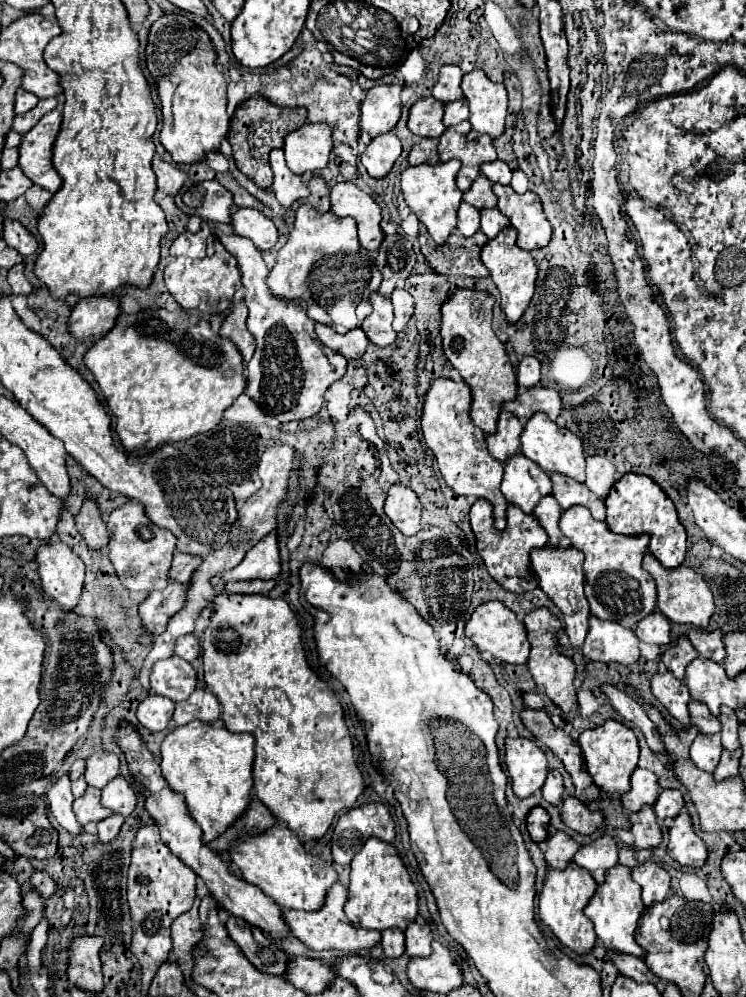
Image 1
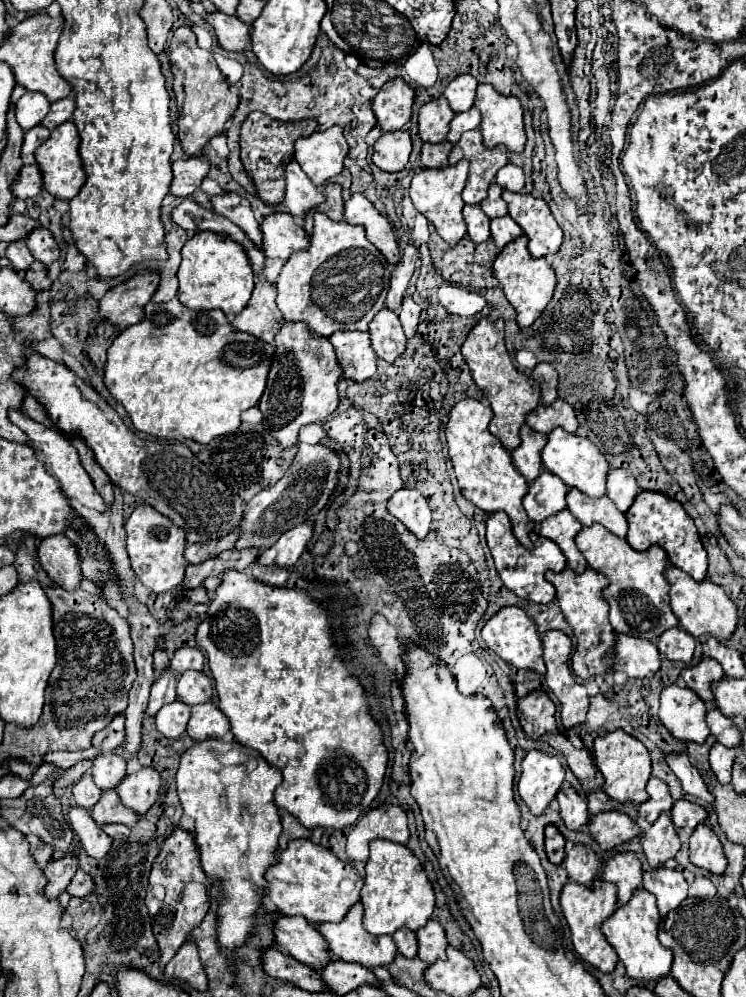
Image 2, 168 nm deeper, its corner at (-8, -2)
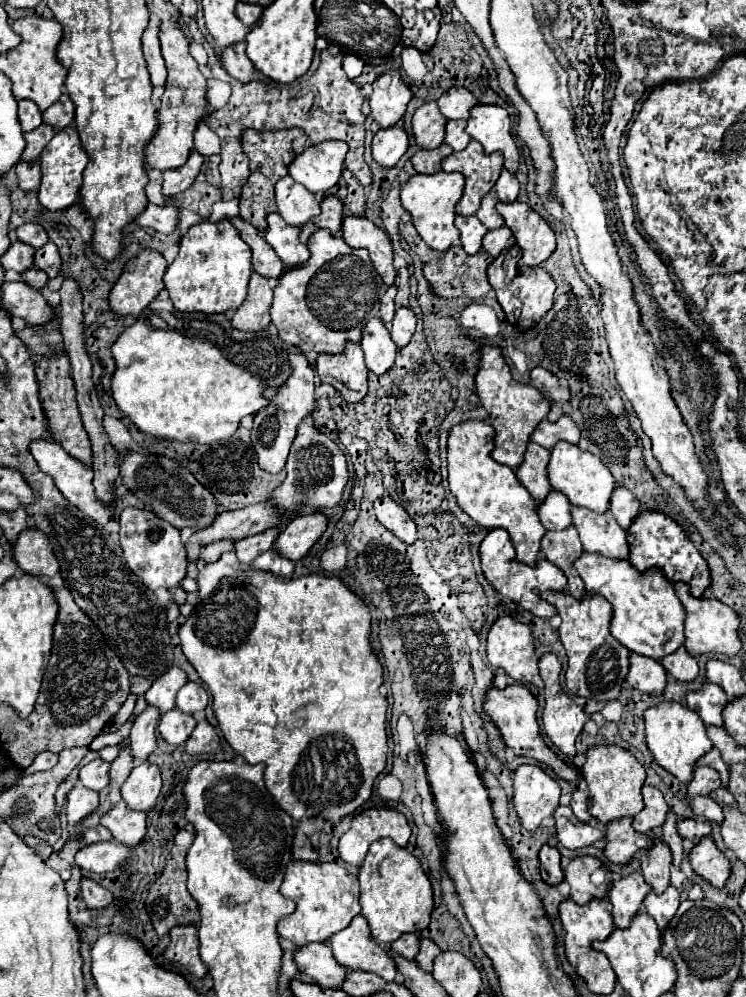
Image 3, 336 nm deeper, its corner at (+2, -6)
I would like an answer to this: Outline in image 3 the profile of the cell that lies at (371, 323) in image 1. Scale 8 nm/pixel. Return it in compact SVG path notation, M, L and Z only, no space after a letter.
M328 229L316 231L308 241L308 249L310 249L312 257L304 265L286 271L278 279L278 285L274 289L274 303L272 303L270 313L272 313L272 323L278 329L280 339L286 345L298 347L302 353L308 353L308 351L342 353L344 345L348 341L360 343L364 355L366 355L366 367L374 375L384 375L394 365L394 357L396 357L398 349L396 349L394 341L390 339L390 331L378 319L378 303L380 303L384 289L388 289L388 287L376 273L376 269L368 257L368 251L352 249L350 245L346 245L346 241L342 237L332 237L328 233Z

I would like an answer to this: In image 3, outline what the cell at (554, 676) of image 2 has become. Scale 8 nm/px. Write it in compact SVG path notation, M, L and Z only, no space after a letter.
M546 653L540 657L540 677L544 679L544 697L546 697L546 707L542 711L542 725L544 725L544 733L550 737L552 745L558 747L566 757L574 757L576 755L574 743L590 717L560 687L560 669L562 669L562 665L554 653Z

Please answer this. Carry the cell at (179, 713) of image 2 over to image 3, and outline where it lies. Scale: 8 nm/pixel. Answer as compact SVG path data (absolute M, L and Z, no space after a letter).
M172 709L170 713L164 713L158 725L158 731L162 739L170 745L182 745L188 741L196 727L196 719L192 715L184 715L180 709Z

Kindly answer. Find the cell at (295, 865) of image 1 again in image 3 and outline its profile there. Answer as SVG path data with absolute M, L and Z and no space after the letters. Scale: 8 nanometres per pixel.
M292 861L286 867L280 893L296 901L296 913L278 923L278 935L292 941L294 947L304 947L314 941L328 941L362 911L358 903L358 879L338 863Z

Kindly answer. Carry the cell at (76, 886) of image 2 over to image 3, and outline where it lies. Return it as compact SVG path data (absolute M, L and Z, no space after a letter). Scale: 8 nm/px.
M82 879L82 895L84 895L84 901L90 909L98 909L98 907L106 907L112 903L112 893L108 889L104 889L102 885L98 885L96 881L92 879Z

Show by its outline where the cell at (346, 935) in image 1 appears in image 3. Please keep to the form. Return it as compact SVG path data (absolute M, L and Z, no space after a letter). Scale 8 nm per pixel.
M362 915L354 917L354 921L346 929L336 933L328 943L340 965L348 969L376 973L384 981L396 979L392 957L376 941L372 941L368 923Z

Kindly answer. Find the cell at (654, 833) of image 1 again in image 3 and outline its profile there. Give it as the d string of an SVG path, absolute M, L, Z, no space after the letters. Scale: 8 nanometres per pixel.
M654 837L654 847L648 851L640 851L638 859L642 863L642 875L648 885L652 885L654 893L664 893L664 889L670 885L670 865L672 865L672 853L668 845Z

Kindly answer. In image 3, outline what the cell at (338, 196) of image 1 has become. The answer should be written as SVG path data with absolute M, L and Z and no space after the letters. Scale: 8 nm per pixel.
M346 217L342 223L342 237L354 249L368 249L370 259L386 285L394 285L396 271L392 265L392 243L388 235L366 217Z

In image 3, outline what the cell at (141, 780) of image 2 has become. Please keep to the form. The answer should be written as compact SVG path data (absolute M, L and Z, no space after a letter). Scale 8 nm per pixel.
M144 761L130 771L128 781L122 785L122 799L134 811L148 811L156 805L162 779L158 765Z

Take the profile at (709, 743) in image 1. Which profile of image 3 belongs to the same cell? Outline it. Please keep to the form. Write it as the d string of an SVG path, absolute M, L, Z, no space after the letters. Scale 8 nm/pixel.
M698 767L696 769L696 773L694 773L694 779L692 779L692 783L688 785L688 799L692 799L692 797L698 797L698 795L702 795L702 797L708 797L714 789L718 789L720 787L720 777L718 777L718 773L712 769L712 767Z

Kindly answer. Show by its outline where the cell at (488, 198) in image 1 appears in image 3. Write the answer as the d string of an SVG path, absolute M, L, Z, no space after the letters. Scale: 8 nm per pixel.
M492 189L484 199L482 199L482 207L478 209L476 217L488 227L488 229L496 229L496 227L502 227L504 225L504 219L500 217L500 213L496 211L496 203L498 203L498 197L496 197L496 191Z

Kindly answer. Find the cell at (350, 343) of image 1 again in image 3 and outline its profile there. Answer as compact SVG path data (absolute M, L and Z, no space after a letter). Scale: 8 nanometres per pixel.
M348 343L346 351L340 355L320 353L316 359L316 375L320 377L320 383L332 385L346 403L360 403L368 393L368 369L364 363L364 353L358 343L356 345Z

